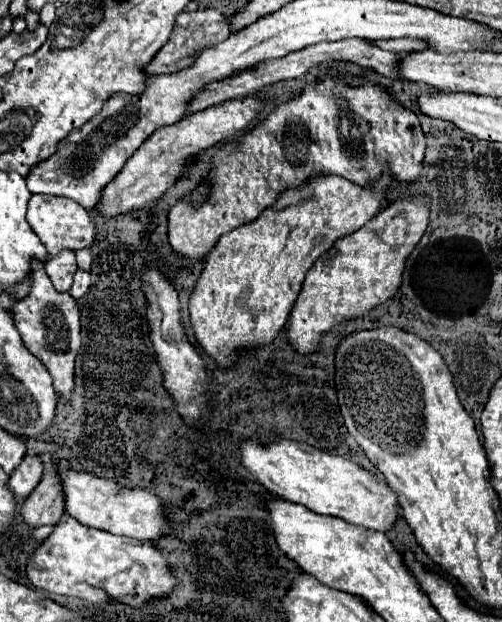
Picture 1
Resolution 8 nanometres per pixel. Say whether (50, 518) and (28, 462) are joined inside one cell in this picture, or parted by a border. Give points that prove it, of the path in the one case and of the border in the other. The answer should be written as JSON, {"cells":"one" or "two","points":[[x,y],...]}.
{"cells":"two","points":[[21,502],[24,501],[31,494],[31,491],[33,491],[35,487],[37,487],[39,481],[41,481],[41,479],[43,478],[45,470]]}

